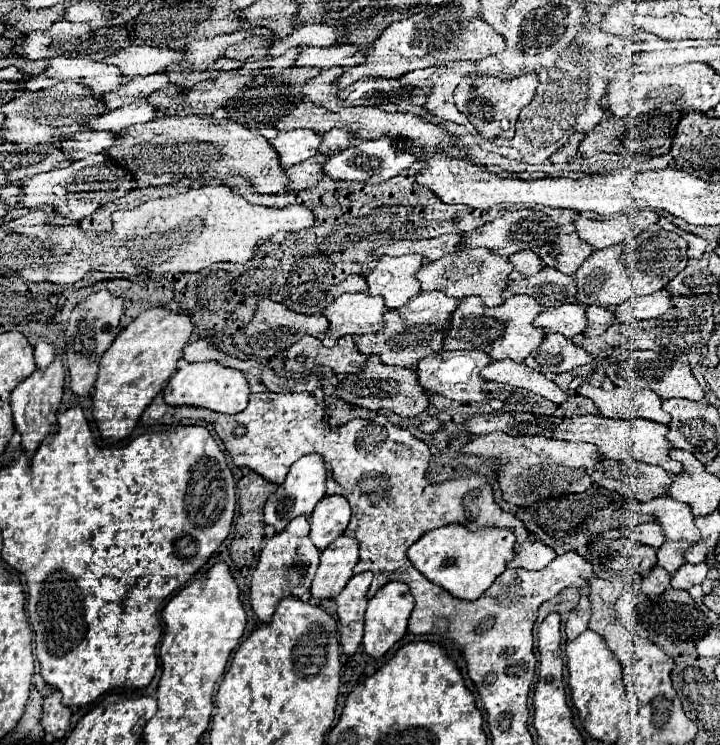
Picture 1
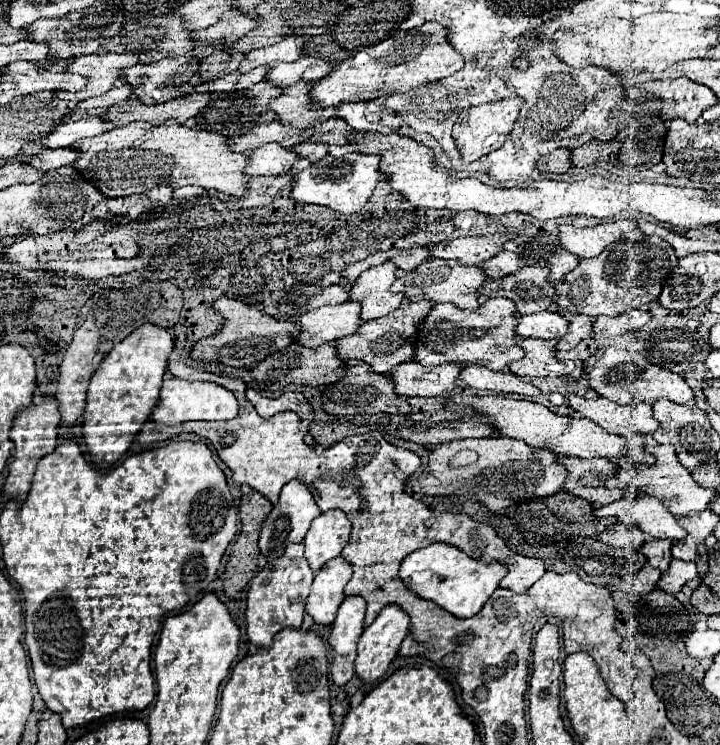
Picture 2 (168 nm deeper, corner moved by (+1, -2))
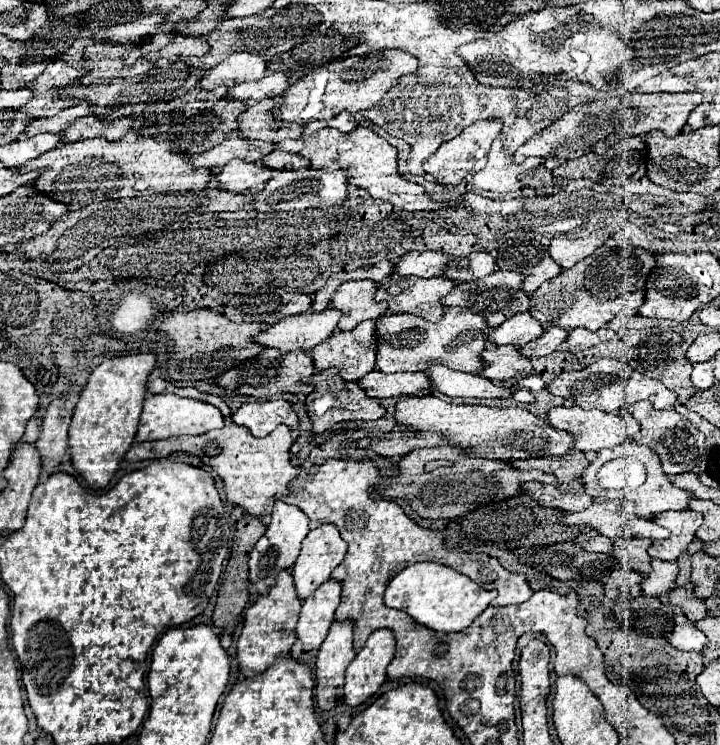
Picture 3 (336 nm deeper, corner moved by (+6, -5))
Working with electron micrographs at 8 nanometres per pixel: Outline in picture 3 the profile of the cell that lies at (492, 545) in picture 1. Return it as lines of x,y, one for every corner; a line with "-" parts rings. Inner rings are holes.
418,562
402,570
392,578
386,588
384,604
388,608
396,608
406,612
416,624
426,626
436,632
462,632
468,628
478,614
482,614
490,602
494,600
494,592
480,588
468,576
452,570
450,566
434,564
434,562

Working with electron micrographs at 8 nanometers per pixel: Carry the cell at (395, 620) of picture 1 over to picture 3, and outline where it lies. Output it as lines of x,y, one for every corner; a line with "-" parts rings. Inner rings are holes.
376,630
370,634
366,646
354,658
346,670
344,702
348,706
360,706
386,682
386,666
394,658
396,640
390,630

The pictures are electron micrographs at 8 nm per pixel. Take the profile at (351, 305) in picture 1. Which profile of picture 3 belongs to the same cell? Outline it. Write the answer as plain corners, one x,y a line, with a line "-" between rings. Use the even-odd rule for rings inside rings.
326,308
318,314
304,312
298,316
282,318
278,324
268,326
252,340
264,348
276,348
282,352
292,350
308,352
338,330
340,316
342,314
334,308

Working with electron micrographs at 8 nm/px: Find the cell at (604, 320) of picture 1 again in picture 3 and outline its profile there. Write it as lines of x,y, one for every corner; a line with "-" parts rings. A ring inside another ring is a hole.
550,326
544,330
544,334
540,338
536,338
534,342
524,344
520,350
520,354
524,354
526,358
534,358
534,356
548,356
552,354
564,340
566,340
568,332
558,328
558,326

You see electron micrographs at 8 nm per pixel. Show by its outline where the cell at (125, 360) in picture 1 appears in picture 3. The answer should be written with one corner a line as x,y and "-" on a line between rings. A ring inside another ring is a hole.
130,354
122,358
104,360
88,378
80,400
76,404
68,446
74,470
88,482
90,488
106,488
118,470
120,460
134,442
142,404
146,398
146,380
154,368
154,354

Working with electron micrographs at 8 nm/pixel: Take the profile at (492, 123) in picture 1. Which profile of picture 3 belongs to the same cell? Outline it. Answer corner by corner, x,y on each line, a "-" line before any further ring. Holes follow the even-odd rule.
480,120
480,122
472,124
472,126
468,126
466,130
462,130
460,136
452,138
450,142
444,142
436,150
436,154
432,154
428,160
424,160
422,170
428,172
428,174
432,174
444,186
456,186
456,184
460,184
468,174
474,174
480,168
484,168
490,144
500,134
500,130
502,130
502,124
498,120
496,122
494,120

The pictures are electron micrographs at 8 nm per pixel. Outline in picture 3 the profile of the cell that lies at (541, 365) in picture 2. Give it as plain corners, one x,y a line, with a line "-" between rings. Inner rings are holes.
488,346
482,352
486,368
480,370
480,376
502,382
508,378
524,378
532,372
532,364
524,358
514,346

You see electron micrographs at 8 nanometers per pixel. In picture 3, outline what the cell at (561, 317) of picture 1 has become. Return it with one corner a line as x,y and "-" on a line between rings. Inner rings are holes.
524,312
524,314
516,314
514,318
508,318
498,328
490,330
490,342
524,346
534,338
542,336
542,332
544,332
542,326
534,322
534,318
528,312

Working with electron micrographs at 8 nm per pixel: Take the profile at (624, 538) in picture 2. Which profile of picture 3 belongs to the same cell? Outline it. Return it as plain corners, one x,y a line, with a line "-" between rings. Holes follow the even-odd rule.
582,530
572,542
586,552
606,552
606,554
612,552
612,540
596,534
594,530

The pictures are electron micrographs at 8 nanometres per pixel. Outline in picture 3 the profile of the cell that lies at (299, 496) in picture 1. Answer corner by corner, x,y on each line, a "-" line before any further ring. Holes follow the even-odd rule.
276,502
272,508
272,522
266,528
266,534
258,540
258,544
254,546
254,550
250,552
250,574
248,580
254,586
254,592
258,596
268,594
270,586
274,586
276,576
286,570
292,568
298,554
300,554
300,544
306,538
306,534
310,532
308,528
310,520
306,518
306,514
302,510
298,510
298,506
292,504
284,504
284,502

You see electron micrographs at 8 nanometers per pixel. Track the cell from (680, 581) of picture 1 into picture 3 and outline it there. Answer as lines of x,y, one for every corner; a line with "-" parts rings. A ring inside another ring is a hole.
652,560
652,572
642,580
640,588
646,596
660,596
674,588
674,580
678,576
676,562

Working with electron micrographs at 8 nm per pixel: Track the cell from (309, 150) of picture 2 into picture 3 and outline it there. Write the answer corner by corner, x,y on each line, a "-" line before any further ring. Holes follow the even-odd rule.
272,150
270,154
266,154
266,158
262,158
262,166
274,168
274,170
300,170
300,168
306,168
308,162
306,158
300,158
298,154

